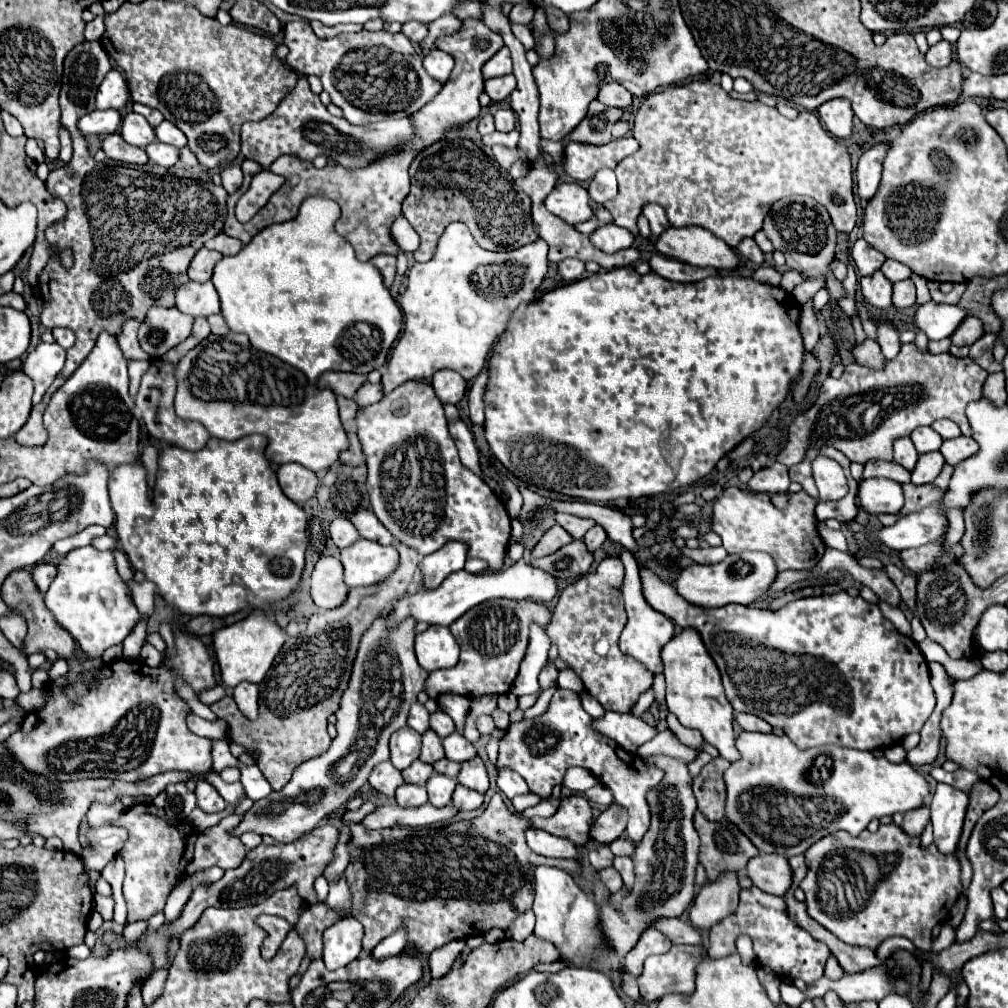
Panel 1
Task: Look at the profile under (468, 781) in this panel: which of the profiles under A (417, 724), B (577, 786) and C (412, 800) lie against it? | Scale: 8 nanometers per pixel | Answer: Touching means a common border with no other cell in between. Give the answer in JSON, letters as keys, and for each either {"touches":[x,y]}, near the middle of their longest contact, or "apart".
{"A":"apart","B":"apart","C":"apart"}

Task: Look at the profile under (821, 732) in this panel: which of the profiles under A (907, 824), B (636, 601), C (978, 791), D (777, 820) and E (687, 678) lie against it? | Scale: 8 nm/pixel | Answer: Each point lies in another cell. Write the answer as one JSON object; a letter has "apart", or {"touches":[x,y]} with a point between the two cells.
{"A":"apart","B":{"touches":[649,603]},"C":"apart","D":{"touches":[824,744]},"E":{"touches":[715,664]}}

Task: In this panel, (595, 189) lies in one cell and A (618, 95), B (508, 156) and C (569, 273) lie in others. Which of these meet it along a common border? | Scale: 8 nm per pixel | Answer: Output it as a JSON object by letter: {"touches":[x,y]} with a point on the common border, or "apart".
{"A":"apart","B":"apart","C":"apart"}

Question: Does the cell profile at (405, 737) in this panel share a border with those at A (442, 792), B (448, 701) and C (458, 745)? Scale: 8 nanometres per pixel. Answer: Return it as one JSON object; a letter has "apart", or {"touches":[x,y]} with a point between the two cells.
{"A":"apart","B":"apart","C":"apart"}

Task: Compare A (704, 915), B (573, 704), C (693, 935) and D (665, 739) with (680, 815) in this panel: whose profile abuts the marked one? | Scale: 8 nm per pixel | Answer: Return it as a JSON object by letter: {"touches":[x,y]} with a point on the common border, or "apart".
{"A":{"touches":[690,903]},"B":{"touches":[650,791]},"C":{"touches":[665,916]},"D":{"touches":[666,755]}}

